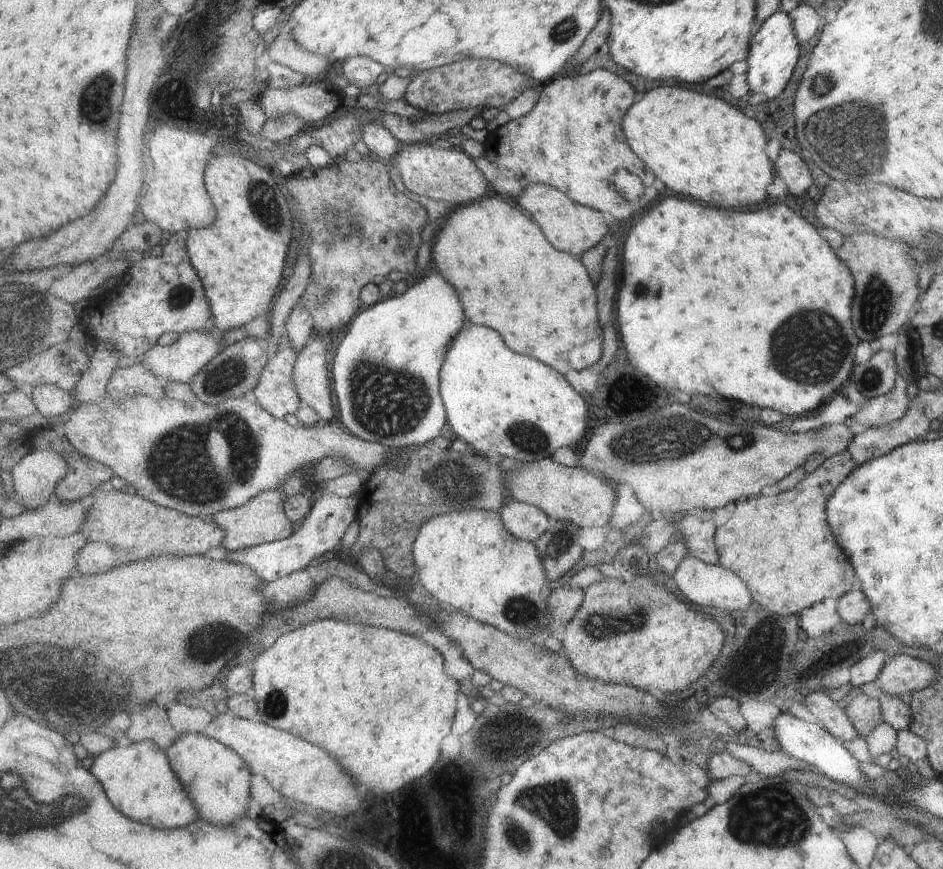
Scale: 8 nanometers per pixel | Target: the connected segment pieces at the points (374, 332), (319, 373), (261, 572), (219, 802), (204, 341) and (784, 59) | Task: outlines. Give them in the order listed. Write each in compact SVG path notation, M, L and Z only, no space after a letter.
M437 269L436 272L437 274L431 274L421 282L409 286L409 290L405 294L393 295L374 306L364 307L339 344L337 354L333 359L331 373L335 380L335 397L336 400L339 400L339 420L341 420L341 425L343 424L347 428L347 432L351 432L353 436L359 436L359 438L369 440L371 443L383 444L387 448L399 450L430 444L441 434L441 430L448 423L446 405L443 404L441 393L442 368L447 354L451 350L451 344L459 336L459 330L463 330L463 326L466 326L468 317L466 309L463 308L463 300L459 300L459 296L455 292L455 286Z
M315 335L312 342L298 353L295 364L295 384L301 400L321 416L321 422L326 423L332 423L335 418L333 390L327 366L329 341Z
M316 494L311 514L298 525L291 538L266 543L252 548L227 551L224 560L243 564L261 578L261 582L274 582L295 572L309 568L311 560L322 560L331 554L339 544L349 526L358 523L358 509L361 506L360 495L349 498L337 494Z
M201 732L178 734L177 742L166 751L171 766L186 785L187 792L199 804L199 819L217 826L229 826L235 820L247 816L251 800L251 770L243 756L235 748L205 736Z
M208 331L185 332L180 334L179 341L172 346L156 345L148 351L142 360L147 368L151 368L157 376L161 376L165 382L191 383L193 378L215 359L225 347L219 342L221 337L212 336Z
M777 10L763 20L759 30L750 37L749 55L745 61L747 66L745 79L749 91L754 94L763 94L767 100L777 98L783 92L799 58L798 44L795 41L792 28L787 13Z

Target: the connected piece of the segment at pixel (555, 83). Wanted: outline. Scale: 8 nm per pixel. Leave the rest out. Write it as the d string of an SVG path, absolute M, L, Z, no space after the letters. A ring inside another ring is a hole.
M595 70L587 76L577 76L577 78L573 78L573 72L562 73L540 87L539 100L529 114L508 121L506 125L496 127L492 132L487 133L483 143L485 150L481 156L471 157L471 160L477 164L477 168L483 174L486 174L489 185L503 200L525 216L529 216L533 222L534 218L520 206L517 199L523 196L523 191L530 184L536 182L554 186L561 192L567 193L567 196L574 201L599 212L607 212L616 220L629 220L638 212L642 213L651 208L659 198L659 191L655 188L656 175L631 149L627 143L626 133L623 131L623 120L635 105L635 93L635 88L629 82L625 82L623 78L609 70ZM619 170L627 170L639 176L639 180L643 182L645 194L639 202L631 202L619 194L616 188Z

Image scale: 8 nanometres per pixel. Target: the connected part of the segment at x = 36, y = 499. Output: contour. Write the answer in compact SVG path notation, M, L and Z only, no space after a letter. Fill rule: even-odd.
M30 450L12 469L14 488L27 511L45 504L69 474L69 464L55 450Z

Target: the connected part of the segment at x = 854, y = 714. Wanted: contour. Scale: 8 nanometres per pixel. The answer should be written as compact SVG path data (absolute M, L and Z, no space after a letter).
M859 691L848 697L848 704L844 712L851 727L855 728L857 737L862 740L875 726L883 722L878 700Z

